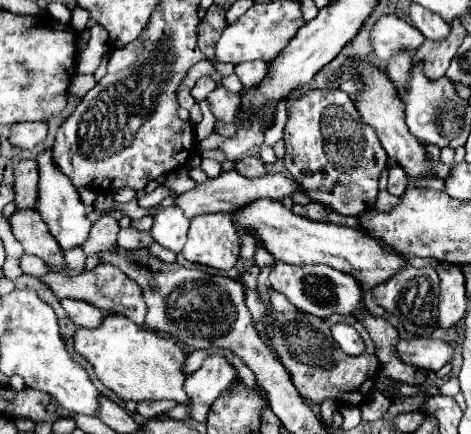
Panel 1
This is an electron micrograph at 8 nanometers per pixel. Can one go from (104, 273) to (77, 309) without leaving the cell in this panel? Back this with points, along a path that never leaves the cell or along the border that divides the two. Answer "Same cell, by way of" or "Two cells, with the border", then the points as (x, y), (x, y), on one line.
Two cells, with the border (60, 301), (64, 299), (84, 300), (86, 303), (94, 304), (105, 314), (126, 316), (139, 328), (148, 329)

